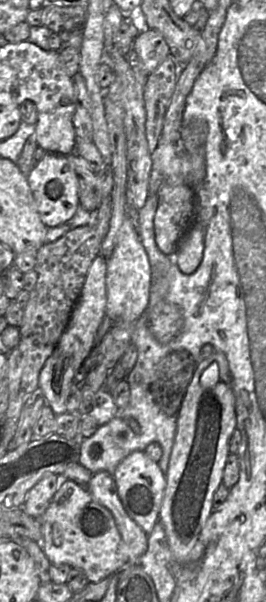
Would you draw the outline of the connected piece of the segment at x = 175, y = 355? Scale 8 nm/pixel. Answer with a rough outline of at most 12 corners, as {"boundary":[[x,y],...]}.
{"boundary":[[186,350],[157,364],[150,392],[177,417],[196,366]]}

